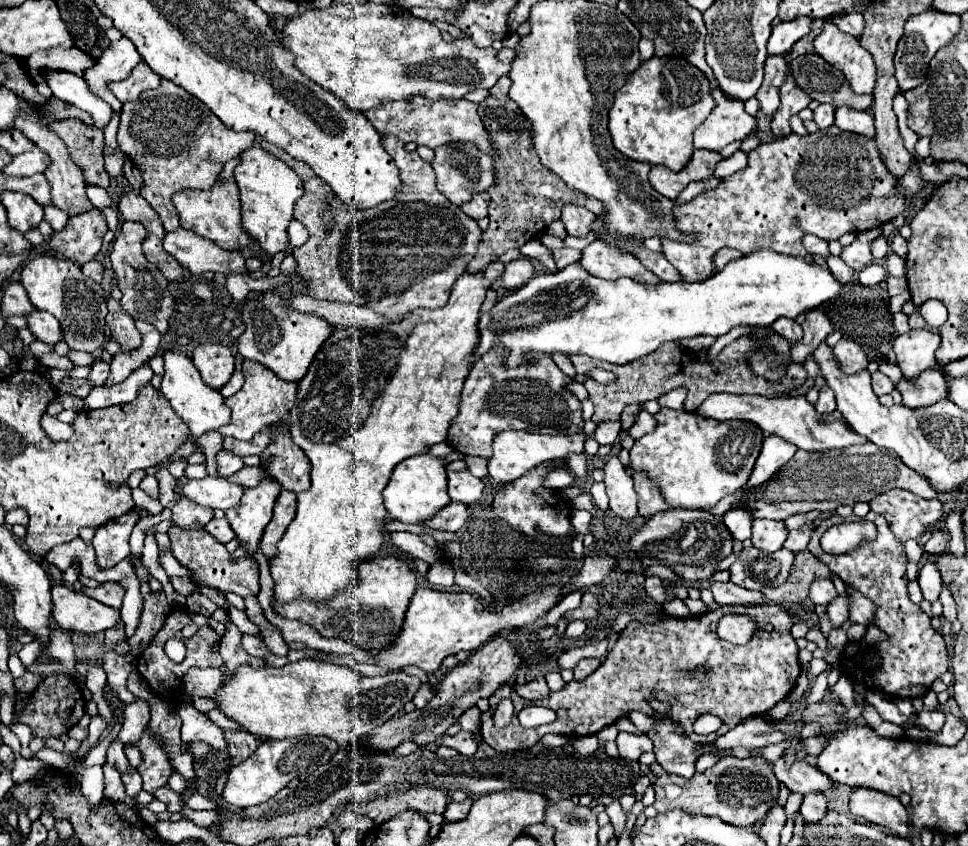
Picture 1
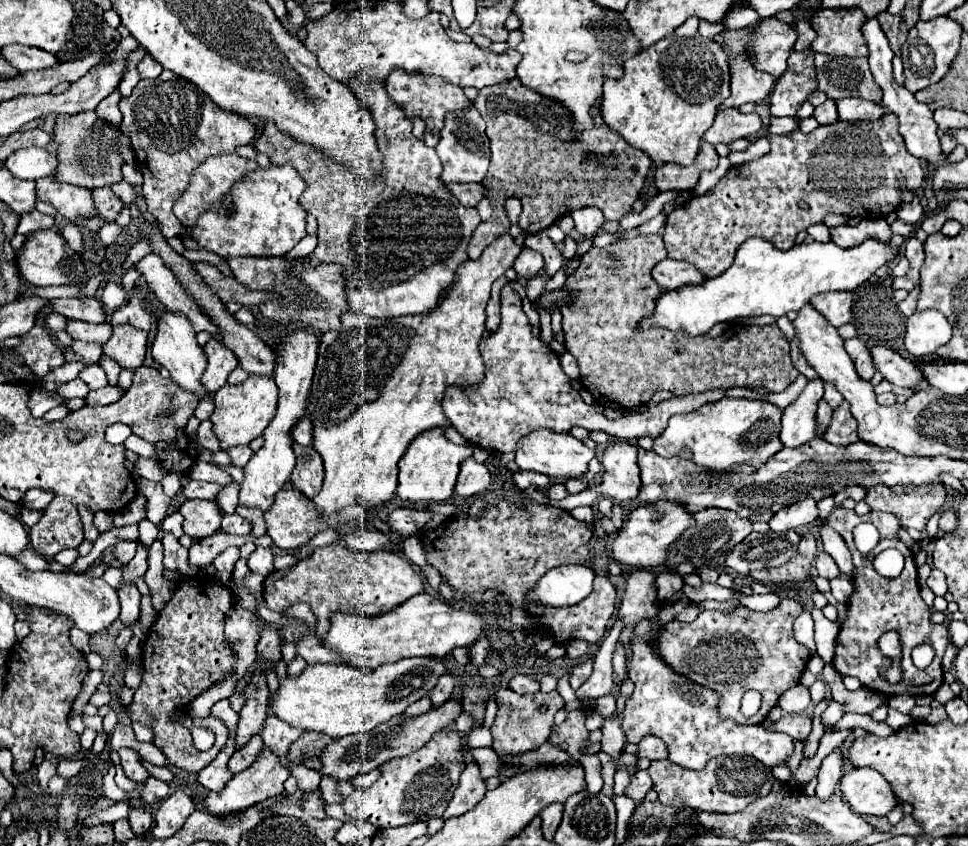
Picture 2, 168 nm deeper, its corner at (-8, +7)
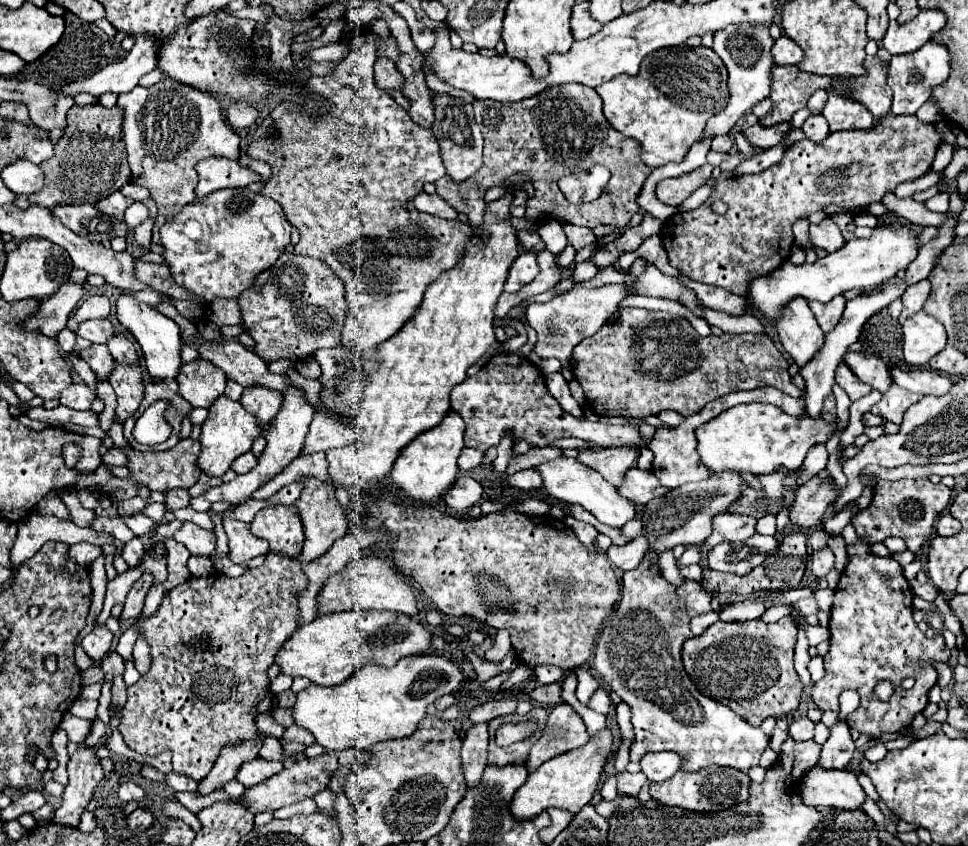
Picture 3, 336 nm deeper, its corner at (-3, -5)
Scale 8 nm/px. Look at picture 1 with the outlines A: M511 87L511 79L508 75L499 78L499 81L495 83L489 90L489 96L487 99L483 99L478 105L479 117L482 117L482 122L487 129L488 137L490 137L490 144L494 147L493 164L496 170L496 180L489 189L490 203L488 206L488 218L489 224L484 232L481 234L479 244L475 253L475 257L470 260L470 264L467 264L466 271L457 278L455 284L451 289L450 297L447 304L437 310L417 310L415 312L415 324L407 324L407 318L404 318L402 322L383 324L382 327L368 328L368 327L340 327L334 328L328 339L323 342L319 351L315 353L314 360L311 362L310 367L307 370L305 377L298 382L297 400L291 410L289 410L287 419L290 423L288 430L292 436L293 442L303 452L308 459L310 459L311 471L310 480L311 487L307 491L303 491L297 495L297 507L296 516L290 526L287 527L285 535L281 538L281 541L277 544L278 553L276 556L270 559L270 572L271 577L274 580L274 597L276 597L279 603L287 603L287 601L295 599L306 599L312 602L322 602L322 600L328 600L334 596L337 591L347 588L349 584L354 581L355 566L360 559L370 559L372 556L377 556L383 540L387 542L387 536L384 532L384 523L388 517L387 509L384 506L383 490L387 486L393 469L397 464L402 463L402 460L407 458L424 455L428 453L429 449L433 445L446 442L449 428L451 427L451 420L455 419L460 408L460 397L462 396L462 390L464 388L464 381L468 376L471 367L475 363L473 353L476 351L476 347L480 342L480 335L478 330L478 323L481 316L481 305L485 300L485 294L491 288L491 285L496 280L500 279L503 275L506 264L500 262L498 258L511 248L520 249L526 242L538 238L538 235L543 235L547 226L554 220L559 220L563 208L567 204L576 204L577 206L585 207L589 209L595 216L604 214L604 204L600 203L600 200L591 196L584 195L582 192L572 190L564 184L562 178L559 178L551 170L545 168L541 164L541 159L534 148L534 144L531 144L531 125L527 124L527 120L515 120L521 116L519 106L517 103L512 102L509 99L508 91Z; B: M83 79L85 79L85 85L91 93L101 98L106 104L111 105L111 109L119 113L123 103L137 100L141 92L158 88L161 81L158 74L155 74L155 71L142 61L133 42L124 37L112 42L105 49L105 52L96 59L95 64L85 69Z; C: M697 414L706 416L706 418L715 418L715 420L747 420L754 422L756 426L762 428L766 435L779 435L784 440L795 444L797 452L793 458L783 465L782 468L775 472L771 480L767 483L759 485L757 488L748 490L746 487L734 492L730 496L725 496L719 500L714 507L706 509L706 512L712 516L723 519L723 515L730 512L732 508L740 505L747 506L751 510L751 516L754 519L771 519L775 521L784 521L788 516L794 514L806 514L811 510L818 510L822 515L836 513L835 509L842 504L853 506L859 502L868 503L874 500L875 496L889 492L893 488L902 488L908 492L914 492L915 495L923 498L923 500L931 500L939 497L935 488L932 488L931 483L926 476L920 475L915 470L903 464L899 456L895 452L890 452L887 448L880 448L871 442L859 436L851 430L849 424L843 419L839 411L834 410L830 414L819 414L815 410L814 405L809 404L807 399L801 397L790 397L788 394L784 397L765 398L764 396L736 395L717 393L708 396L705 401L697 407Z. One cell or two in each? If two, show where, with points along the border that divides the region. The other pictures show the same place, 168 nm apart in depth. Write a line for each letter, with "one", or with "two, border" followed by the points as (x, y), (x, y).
A: two, border (497, 259), (491, 261), (476, 274), (465, 271)
B: two, border (141, 60), (126, 77), (115, 80), (108, 86), (122, 103)
C: two, border (866, 441), (841, 448), (822, 450), (797, 449)

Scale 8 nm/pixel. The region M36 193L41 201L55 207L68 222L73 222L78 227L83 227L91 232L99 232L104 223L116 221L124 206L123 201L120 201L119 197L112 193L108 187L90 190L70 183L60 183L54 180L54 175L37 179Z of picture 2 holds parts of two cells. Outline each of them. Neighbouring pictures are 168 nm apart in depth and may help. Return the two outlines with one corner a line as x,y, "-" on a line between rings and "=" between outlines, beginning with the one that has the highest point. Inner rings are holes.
51,175
36,180
36,193
41,201
51,204
68,222
80,228
99,232
106,223
95,212
90,189
60,183
=
108,187
92,189
92,201
95,212
106,223
116,221
124,206
123,201
120,201
119,197
112,193

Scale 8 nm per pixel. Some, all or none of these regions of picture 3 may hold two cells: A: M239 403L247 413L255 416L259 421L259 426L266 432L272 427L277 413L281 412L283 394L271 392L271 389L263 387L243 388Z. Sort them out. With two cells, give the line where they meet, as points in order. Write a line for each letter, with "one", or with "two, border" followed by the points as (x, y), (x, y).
A: one

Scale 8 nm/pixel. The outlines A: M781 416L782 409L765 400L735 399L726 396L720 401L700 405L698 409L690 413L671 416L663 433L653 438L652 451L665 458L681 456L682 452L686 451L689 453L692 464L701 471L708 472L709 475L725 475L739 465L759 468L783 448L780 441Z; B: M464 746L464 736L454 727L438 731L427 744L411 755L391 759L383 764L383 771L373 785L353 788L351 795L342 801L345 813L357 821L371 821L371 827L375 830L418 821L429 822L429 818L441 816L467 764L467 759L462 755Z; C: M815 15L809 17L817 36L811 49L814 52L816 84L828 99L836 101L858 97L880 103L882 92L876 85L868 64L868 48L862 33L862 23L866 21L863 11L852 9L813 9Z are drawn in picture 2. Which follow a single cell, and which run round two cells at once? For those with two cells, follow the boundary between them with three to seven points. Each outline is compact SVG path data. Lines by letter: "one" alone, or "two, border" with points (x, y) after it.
A: one
B: one
C: two, border (814, 52), (823, 52), (833, 56), (844, 55), (852, 58), (862, 55), (866, 57)

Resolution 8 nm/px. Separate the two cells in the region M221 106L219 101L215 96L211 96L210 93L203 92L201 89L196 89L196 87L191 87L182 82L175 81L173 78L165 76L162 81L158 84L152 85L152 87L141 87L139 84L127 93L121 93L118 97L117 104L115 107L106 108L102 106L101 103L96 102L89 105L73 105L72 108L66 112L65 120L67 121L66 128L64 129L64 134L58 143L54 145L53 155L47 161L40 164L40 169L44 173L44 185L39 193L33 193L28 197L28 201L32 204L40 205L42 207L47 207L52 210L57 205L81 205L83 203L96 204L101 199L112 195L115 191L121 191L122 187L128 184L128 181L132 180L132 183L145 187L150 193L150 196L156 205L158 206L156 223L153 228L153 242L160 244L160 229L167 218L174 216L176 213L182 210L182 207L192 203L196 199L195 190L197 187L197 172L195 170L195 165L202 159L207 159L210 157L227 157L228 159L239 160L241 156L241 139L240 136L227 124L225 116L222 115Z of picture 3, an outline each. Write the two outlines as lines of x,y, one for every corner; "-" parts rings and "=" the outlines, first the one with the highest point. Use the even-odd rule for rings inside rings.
165,76
152,87
139,84
127,93
121,93
118,107
124,111
123,141
127,147
127,158
131,170
131,180
135,185
145,187
158,206
156,223
153,228
153,242
160,244
160,229
167,218
174,216
182,207
196,199
197,172
195,165
210,157
227,157
239,160
241,156
240,136
227,124
219,101
210,93
191,87
=
96,102
89,105
73,105
66,112
67,121
64,134
54,145
53,155
40,164
44,173
44,185
39,193
28,197
32,204
47,207
52,210
57,205
81,205
83,203
96,204
101,199
121,191
122,187
131,181
131,170
127,158
127,147
123,141
124,111
116,104
115,107
106,108

